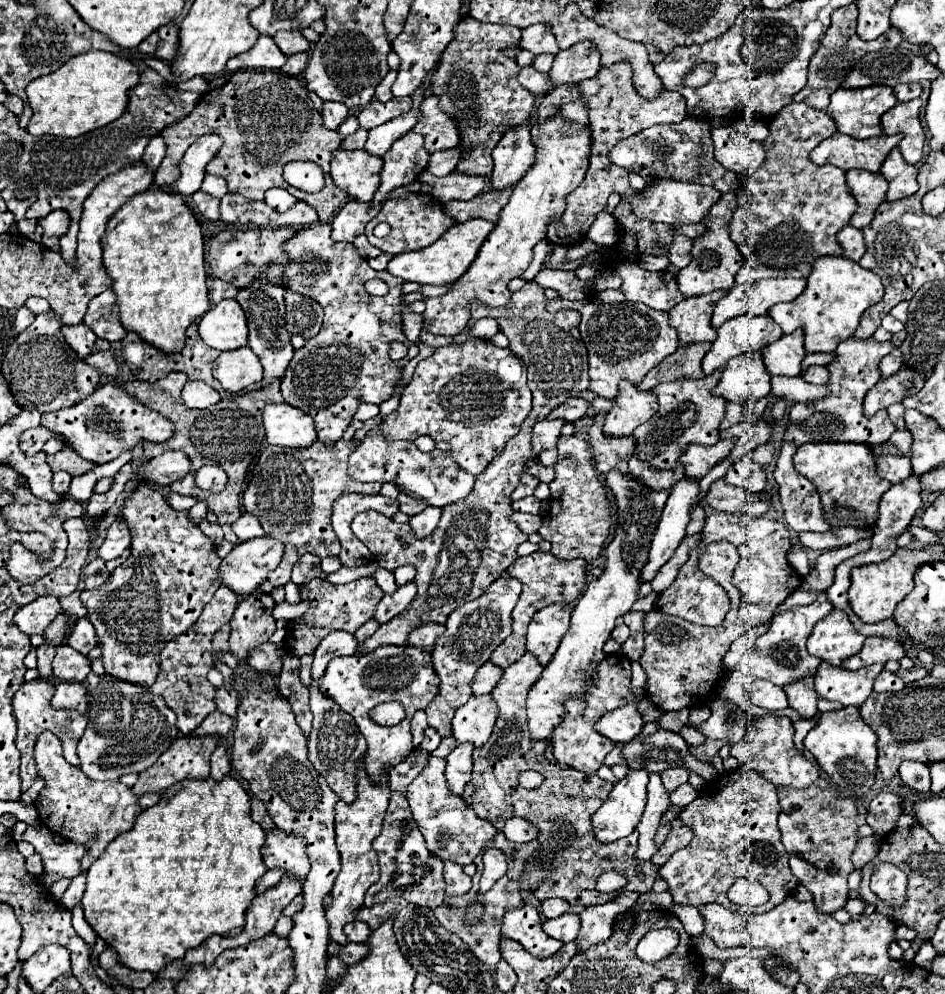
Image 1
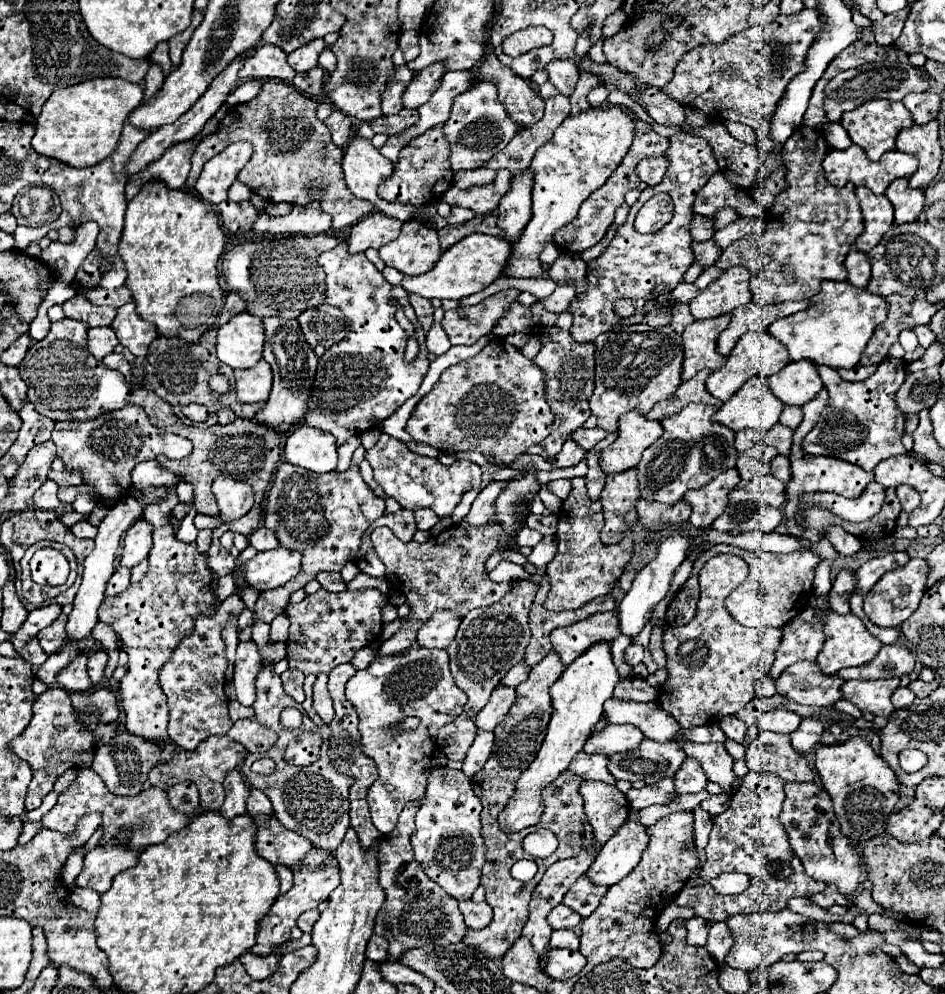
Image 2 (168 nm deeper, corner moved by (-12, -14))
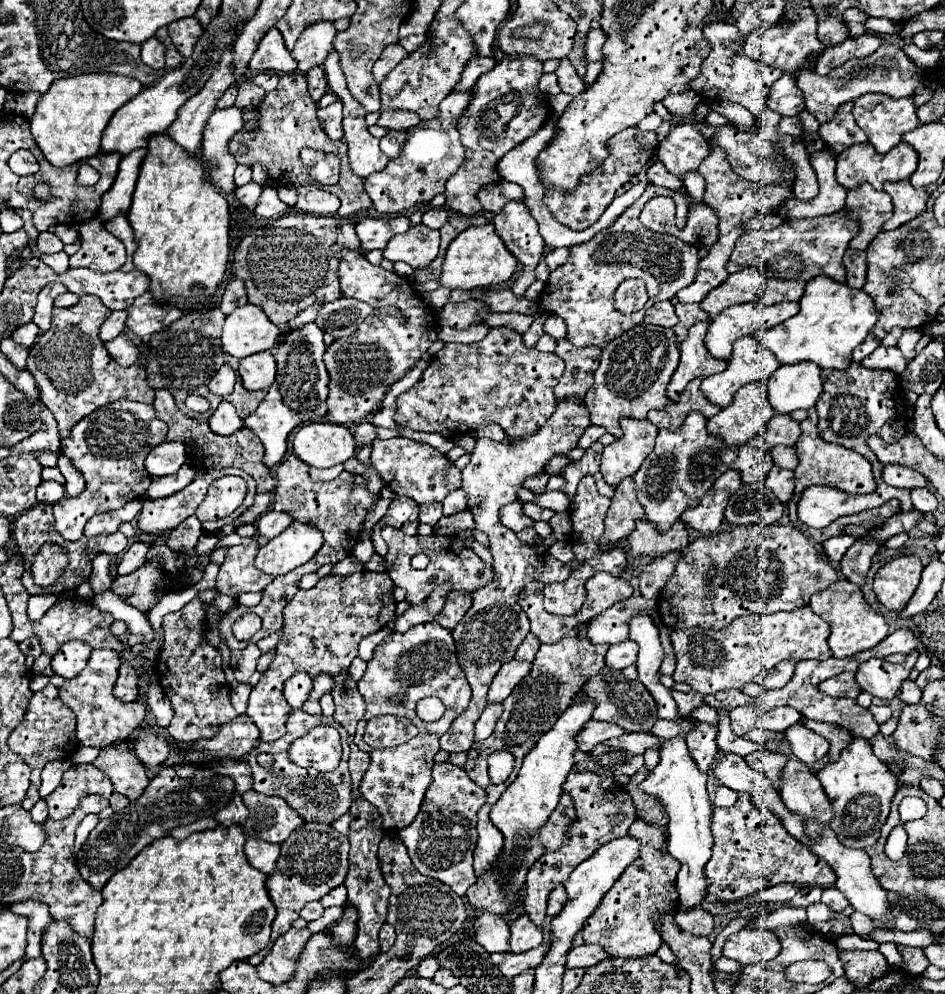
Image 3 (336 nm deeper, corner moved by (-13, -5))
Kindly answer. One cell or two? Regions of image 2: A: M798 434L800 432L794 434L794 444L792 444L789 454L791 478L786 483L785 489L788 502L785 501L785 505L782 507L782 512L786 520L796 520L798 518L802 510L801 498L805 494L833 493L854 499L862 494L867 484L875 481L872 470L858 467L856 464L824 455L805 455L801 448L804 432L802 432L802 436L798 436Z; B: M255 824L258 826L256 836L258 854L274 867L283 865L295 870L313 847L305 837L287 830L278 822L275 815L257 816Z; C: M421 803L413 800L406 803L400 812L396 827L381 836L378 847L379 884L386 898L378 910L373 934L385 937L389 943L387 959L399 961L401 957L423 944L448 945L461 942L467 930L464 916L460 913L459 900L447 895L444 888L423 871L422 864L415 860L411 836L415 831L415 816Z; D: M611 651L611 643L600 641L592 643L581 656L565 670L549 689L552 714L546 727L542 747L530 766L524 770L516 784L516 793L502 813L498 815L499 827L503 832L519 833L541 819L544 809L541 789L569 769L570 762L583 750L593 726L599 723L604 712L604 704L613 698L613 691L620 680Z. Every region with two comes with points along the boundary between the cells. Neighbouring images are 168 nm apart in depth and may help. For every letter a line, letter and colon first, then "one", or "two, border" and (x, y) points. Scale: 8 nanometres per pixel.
A: one
B: one
C: one
D: one

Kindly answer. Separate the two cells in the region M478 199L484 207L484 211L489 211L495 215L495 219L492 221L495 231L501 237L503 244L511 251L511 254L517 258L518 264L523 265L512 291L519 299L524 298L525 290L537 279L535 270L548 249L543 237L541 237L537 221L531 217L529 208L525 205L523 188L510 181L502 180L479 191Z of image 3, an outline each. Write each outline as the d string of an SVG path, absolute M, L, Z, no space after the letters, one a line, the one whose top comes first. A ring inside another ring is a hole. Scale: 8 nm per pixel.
M502 180L479 191L478 199L484 211L497 215L503 211L506 203L524 201L525 195L523 188L519 185Z
M524 201L506 203L503 211L495 215L494 218L492 221L493 226L499 237L501 237L503 244L517 258L518 264L523 265L518 279L514 282L512 291L519 299L524 298L525 290L537 279L535 270L548 250L546 243L541 237L537 221L531 217L529 208L527 208Z

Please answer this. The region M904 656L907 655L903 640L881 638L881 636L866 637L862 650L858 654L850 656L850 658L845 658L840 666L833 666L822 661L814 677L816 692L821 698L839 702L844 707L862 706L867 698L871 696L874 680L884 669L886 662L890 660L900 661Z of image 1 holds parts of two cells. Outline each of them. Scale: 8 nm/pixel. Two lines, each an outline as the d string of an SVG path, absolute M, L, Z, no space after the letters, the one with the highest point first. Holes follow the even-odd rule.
M881 636L866 637L864 646L858 654L845 658L841 666L850 671L855 671L863 666L880 663L885 665L888 661L900 661L906 655L903 640L895 638L881 638Z
M822 661L814 677L815 689L828 701L859 707L871 696L874 680L883 669L884 665L877 663L850 671Z

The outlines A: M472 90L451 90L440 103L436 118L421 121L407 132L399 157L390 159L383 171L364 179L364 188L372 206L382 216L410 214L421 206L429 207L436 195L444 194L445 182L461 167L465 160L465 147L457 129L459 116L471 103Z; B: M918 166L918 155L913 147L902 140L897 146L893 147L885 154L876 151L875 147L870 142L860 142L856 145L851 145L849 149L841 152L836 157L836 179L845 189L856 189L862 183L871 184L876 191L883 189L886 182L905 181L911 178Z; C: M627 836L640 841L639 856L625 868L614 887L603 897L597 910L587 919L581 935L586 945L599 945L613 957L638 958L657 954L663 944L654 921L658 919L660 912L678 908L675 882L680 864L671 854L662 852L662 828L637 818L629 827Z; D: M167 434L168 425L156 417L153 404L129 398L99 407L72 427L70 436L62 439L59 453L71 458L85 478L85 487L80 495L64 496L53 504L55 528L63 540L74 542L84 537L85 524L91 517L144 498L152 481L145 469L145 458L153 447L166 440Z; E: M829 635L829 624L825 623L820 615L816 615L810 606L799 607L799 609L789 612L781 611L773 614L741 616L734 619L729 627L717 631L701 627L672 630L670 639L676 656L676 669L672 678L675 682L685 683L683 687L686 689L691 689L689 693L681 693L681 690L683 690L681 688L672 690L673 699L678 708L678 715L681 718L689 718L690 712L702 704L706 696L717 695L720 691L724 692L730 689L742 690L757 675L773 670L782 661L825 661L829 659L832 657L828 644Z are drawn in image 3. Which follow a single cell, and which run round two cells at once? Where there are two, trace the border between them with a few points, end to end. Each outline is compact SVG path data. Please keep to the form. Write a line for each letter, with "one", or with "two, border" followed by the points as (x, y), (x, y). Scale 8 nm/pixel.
A: one
B: one
C: one
D: one
E: one

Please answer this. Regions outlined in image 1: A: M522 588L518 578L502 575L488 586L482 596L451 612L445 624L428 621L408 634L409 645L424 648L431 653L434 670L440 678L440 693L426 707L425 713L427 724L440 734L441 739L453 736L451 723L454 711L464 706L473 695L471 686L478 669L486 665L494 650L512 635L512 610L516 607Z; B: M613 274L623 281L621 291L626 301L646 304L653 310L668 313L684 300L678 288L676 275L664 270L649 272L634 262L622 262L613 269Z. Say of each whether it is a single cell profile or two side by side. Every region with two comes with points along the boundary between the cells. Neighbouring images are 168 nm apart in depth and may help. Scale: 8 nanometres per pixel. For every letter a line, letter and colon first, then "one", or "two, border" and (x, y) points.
A: two, border (445, 624), (442, 633), (435, 640), (431, 652)
B: one

